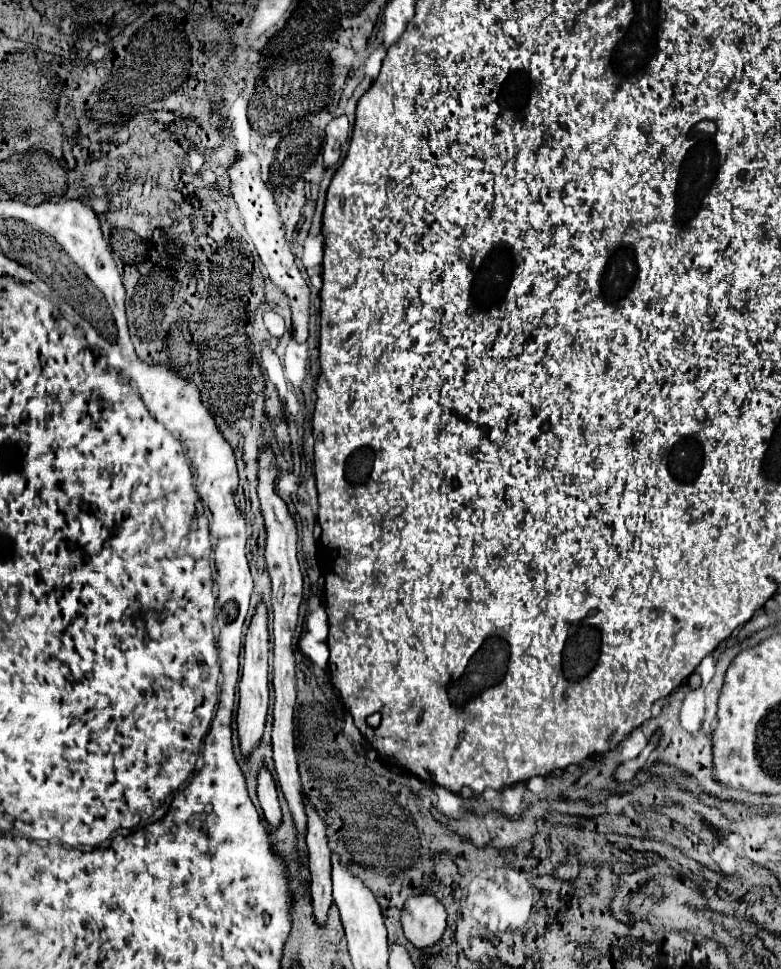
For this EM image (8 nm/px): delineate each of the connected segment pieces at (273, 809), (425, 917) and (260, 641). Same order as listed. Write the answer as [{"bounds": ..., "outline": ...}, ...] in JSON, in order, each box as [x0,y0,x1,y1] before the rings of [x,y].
[{"bounds":[258,769,282,831],"outline":[[[262,769],[258,775],[258,799],[260,799],[260,807],[264,811],[264,819],[268,821],[270,829],[276,831],[282,823],[282,813],[280,813],[280,803],[278,803],[274,779],[266,769]]]},{"bounds":[402,895,446,949],"outline":[[[432,895],[412,897],[402,911],[402,927],[416,949],[434,947],[446,931],[446,911]]]},{"bounds":[236,605,268,757],"outline":[[[260,605],[256,615],[252,617],[252,623],[246,633],[244,641],[244,665],[242,665],[242,677],[238,683],[240,701],[238,701],[238,713],[236,713],[236,725],[238,725],[238,741],[240,741],[240,753],[242,757],[248,757],[262,739],[264,723],[266,723],[266,711],[268,711],[268,627],[266,627],[266,607]]]}]

